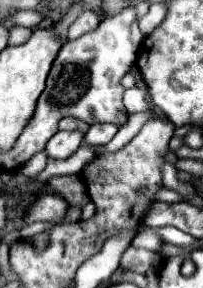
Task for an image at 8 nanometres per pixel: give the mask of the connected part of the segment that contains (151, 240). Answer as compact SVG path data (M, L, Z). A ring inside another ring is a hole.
M141 233L141 235L137 235L137 237L133 239L133 247L137 247L137 249L155 251L155 249L159 249L161 245L163 245L163 241L161 241L161 237L157 237L155 233Z

